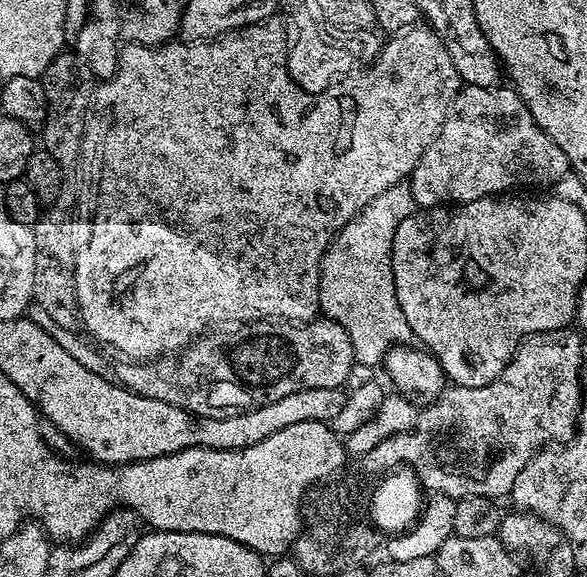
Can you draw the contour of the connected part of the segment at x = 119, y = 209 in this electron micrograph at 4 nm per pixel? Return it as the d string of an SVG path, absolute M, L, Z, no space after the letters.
M271 17L262 23L253 23L250 27L242 27L238 31L231 31L228 35L219 35L217 39L207 39L200 43L188 43L185 41L167 41L158 46L150 46L145 43L127 43L118 52L118 70L114 72L112 78L97 84L94 92L94 101L90 108L90 113L86 121L86 135L82 138L82 158L80 160L80 198L78 210L76 212L76 230L74 232L74 248L76 249L76 297L78 298L78 314L81 326L86 327L86 331L91 335L93 342L98 345L107 343L130 361L149 361L160 359L171 353L177 353L189 343L194 342L195 338L207 329L215 325L222 325L227 319L227 324L245 325L255 321L293 321L296 323L308 323L312 319L319 318L320 308L320 277L322 276L322 258L324 253L330 248L330 242L334 240L338 230L372 197L380 197L384 189L392 189L392 185L409 180L412 169L424 157L424 149L436 141L436 133L440 133L440 125L444 125L444 117L448 117L448 109L456 97L456 93L464 85L456 73L456 65L452 65L452 57L448 57L448 49L440 41L440 37L430 28L429 25L415 25L407 30L397 32L382 47L382 52L378 55L378 60L367 69L363 75L359 73L351 74L349 79L341 79L332 89L324 89L324 93L313 95L300 85L290 75L290 70L286 67L286 53L288 50L288 27L278 20L278 17Z

